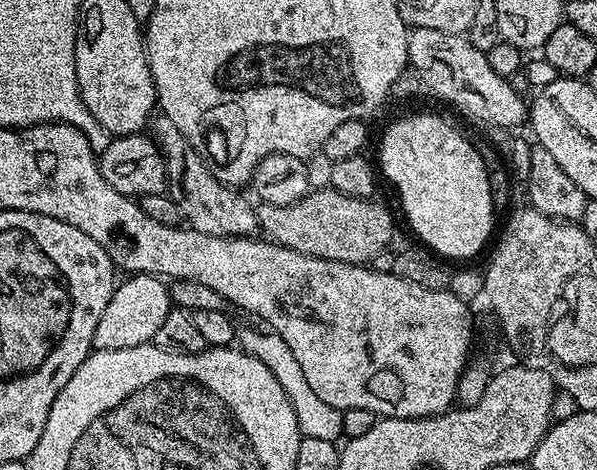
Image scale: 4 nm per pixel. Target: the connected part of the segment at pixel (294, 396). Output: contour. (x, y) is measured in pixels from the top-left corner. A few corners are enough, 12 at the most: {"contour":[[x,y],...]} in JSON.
{"contour":[[238,328],[238,350],[261,360],[293,405],[302,436],[338,442],[342,410],[313,392],[274,331]]}

